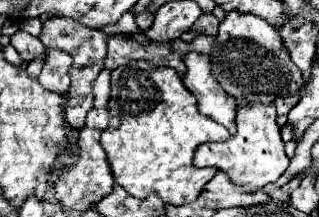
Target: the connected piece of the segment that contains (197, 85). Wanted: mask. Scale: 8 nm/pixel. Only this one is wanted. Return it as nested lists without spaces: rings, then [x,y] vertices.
[[[190,52],[184,56],[186,76],[182,82],[198,100],[198,112],[224,124],[230,134],[236,132],[236,100],[222,90],[210,72],[210,58]]]

